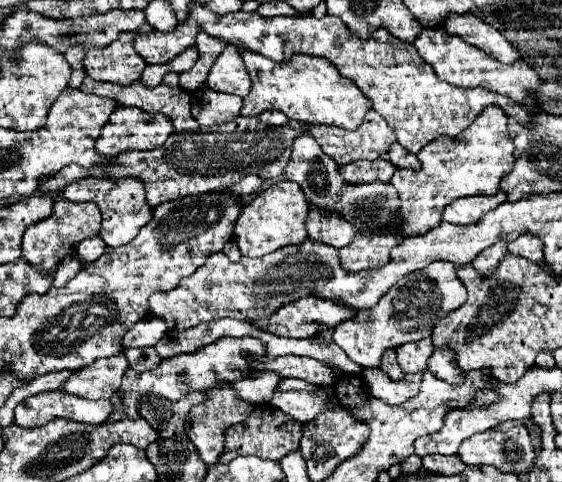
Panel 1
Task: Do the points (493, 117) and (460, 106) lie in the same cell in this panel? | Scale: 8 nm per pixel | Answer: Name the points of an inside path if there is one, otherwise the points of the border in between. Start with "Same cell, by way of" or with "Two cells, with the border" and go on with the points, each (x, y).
Two cells, with the border (424, 147), (440, 137), (455, 137), (459, 135), (470, 127), (476, 120), (476, 117), (488, 107), (500, 107), (506, 115), (509, 115), (509, 118)

